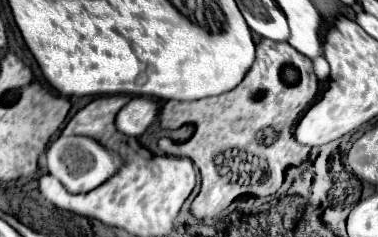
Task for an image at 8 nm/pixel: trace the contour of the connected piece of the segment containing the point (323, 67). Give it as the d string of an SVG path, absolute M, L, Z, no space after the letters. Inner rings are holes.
M319 55L319 57L313 59L313 71L315 71L319 81L325 81L329 77L329 63L325 61L325 57Z

